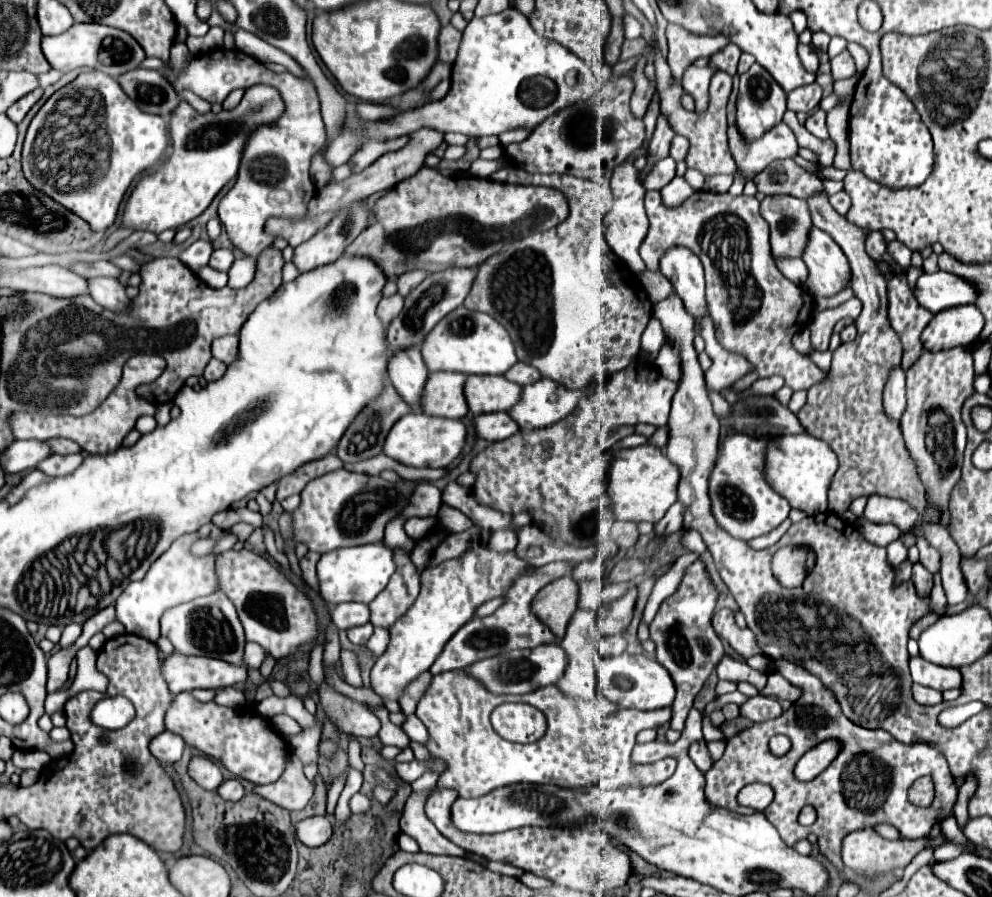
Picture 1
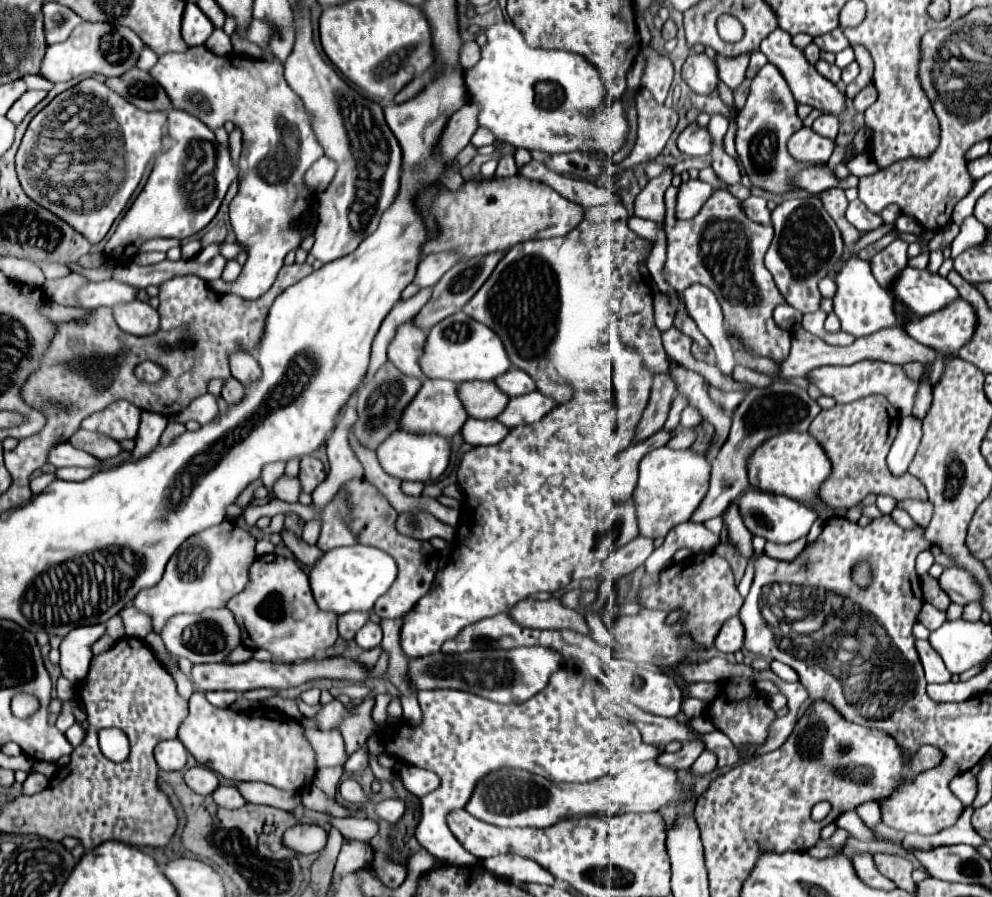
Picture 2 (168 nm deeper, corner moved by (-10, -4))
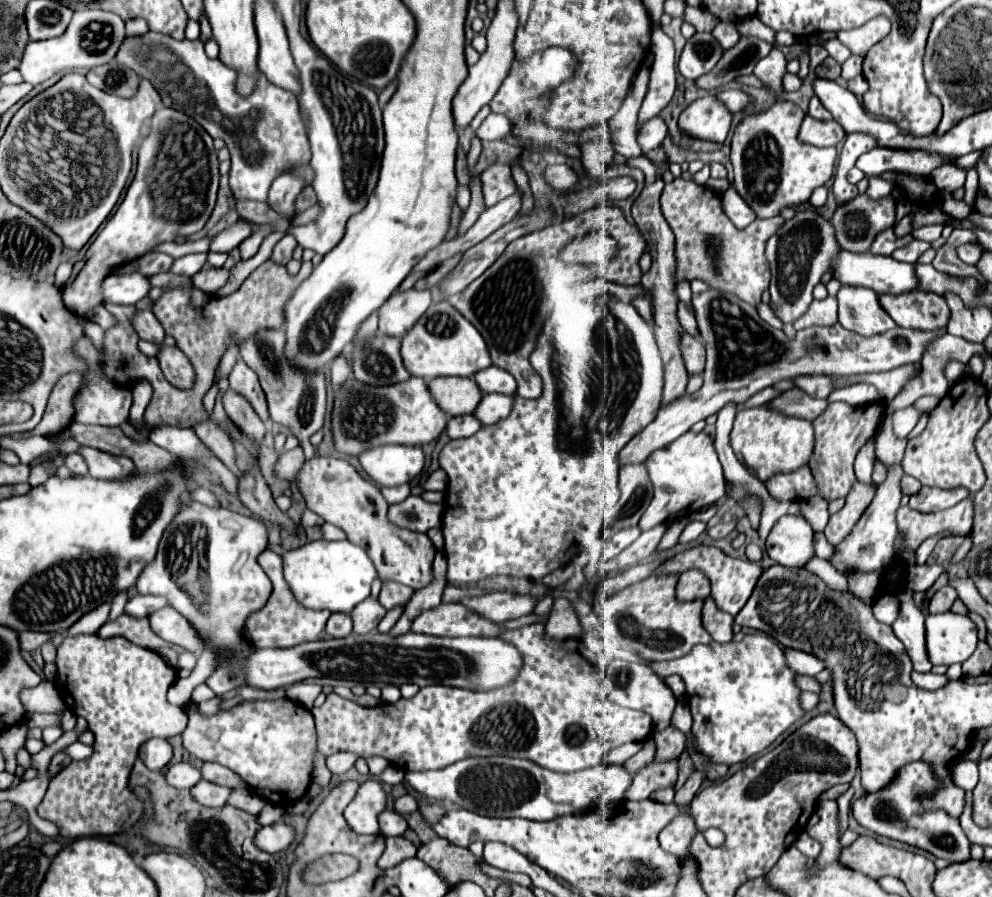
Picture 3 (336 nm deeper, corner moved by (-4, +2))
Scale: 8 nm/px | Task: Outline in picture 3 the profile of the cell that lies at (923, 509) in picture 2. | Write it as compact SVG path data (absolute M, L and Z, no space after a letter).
M922 486L920 492L910 496L910 508L918 512L938 512L954 506L956 502L968 496L966 490L940 490L940 488L926 488Z

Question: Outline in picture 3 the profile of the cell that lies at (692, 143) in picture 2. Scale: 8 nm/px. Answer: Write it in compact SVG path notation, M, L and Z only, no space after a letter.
M704 96L680 114L678 128L690 138L722 144L730 130L730 120L732 114L716 100L716 96Z

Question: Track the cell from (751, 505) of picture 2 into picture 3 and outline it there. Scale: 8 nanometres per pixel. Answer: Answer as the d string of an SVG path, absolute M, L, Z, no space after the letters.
M786 514L770 530L766 538L768 556L790 568L804 566L812 556L812 528L802 516Z

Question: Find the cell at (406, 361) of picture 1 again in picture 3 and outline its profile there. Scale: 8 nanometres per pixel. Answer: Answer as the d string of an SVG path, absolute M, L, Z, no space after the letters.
M412 288L408 292L394 292L380 308L380 332L394 338L406 336L430 304L430 290Z

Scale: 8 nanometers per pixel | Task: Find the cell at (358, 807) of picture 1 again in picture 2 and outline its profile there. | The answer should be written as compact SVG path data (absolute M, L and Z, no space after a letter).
M382 800L378 806L376 806L376 814L380 820L388 820L388 822L398 822L404 814L406 806L402 800Z

